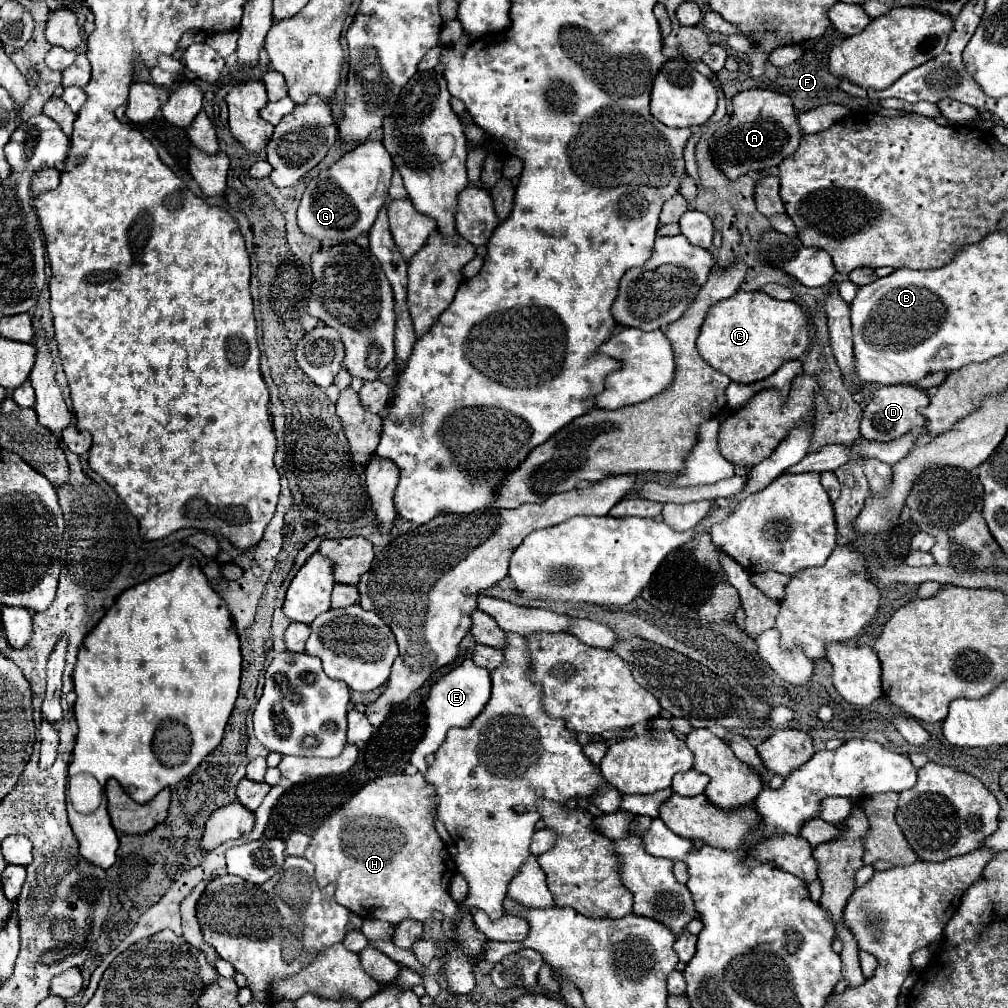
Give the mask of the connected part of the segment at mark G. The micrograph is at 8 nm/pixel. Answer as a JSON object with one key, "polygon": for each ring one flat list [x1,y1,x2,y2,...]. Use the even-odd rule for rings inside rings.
{"polygon":[[366,141,354,151,340,157,330,169,314,177,302,195,298,207,298,227,304,235,316,241,348,243,368,233,388,199,392,179,392,159,380,141]]}

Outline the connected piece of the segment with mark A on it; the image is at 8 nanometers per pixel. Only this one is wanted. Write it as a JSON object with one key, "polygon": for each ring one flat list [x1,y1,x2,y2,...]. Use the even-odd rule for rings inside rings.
{"polygon":[[750,89,734,95,732,105,734,113,730,123,720,127,710,139,710,153,728,179,734,181,748,171,772,171,780,163,782,147,788,141,792,145,792,153,796,151,802,139,802,131,788,95,768,89]]}

